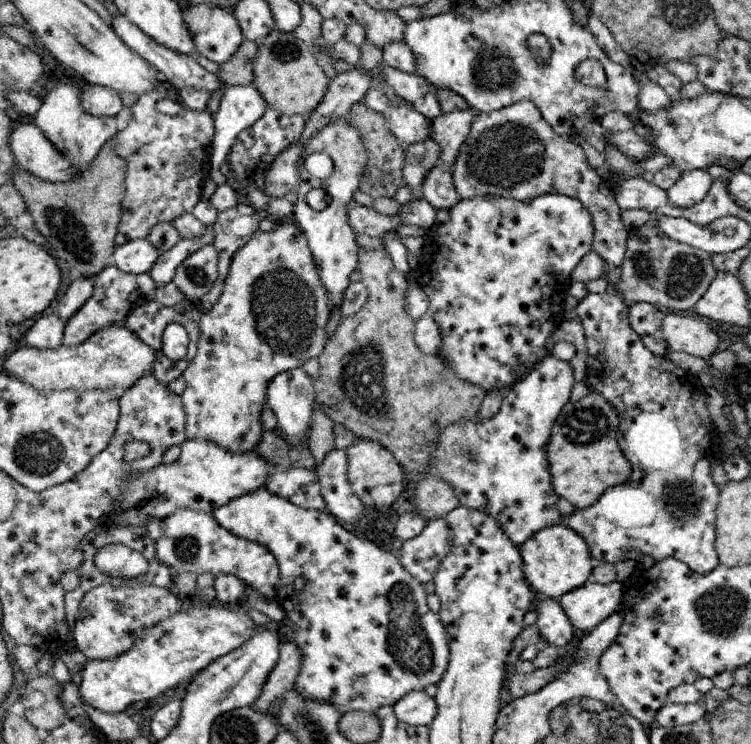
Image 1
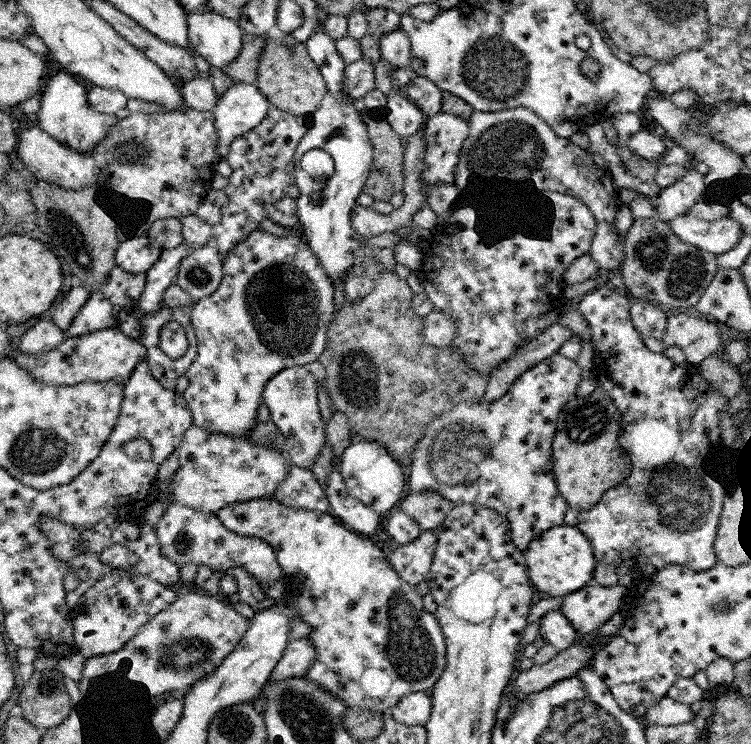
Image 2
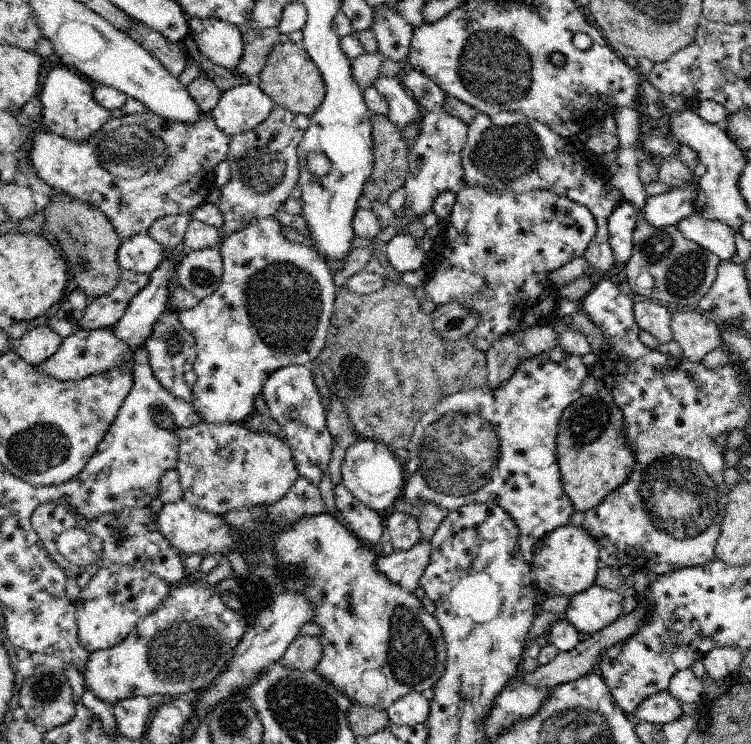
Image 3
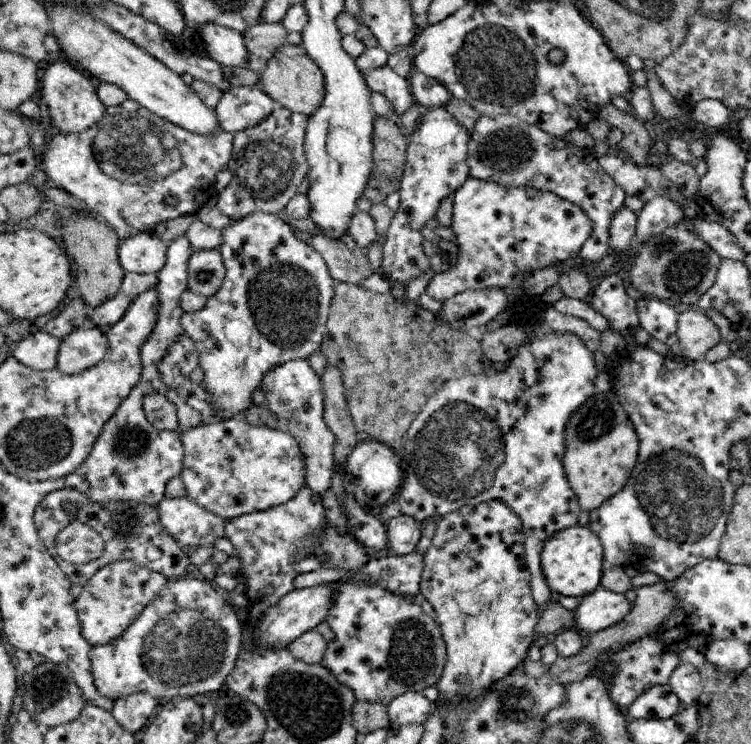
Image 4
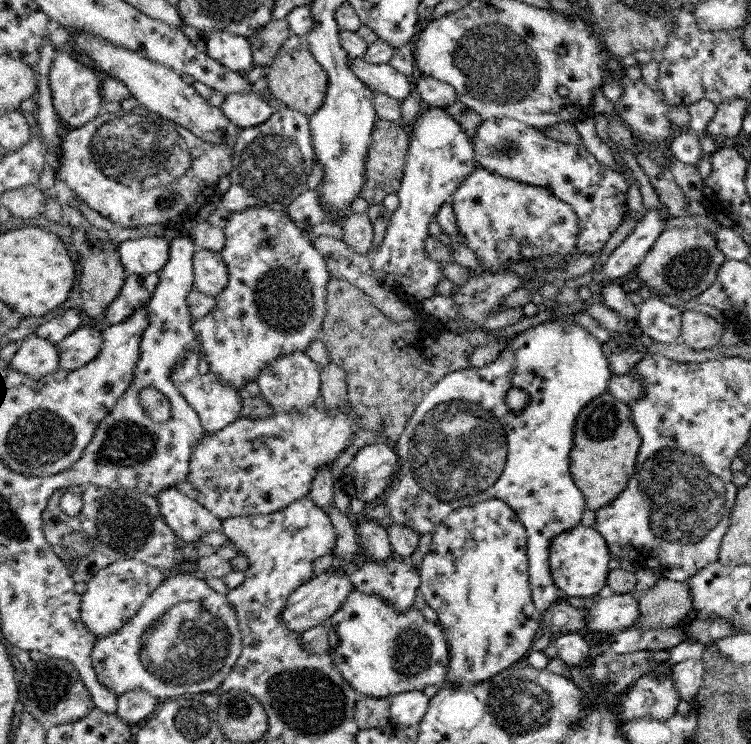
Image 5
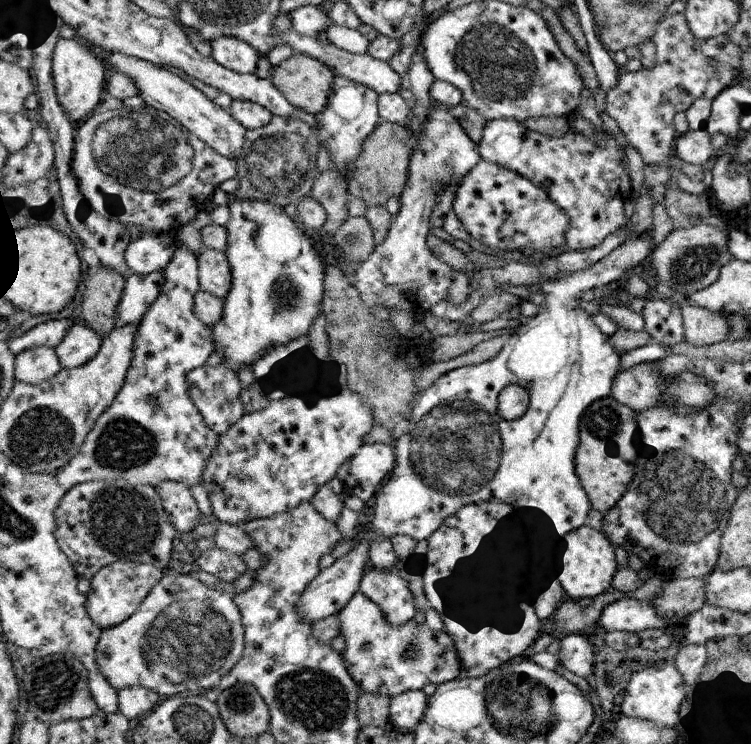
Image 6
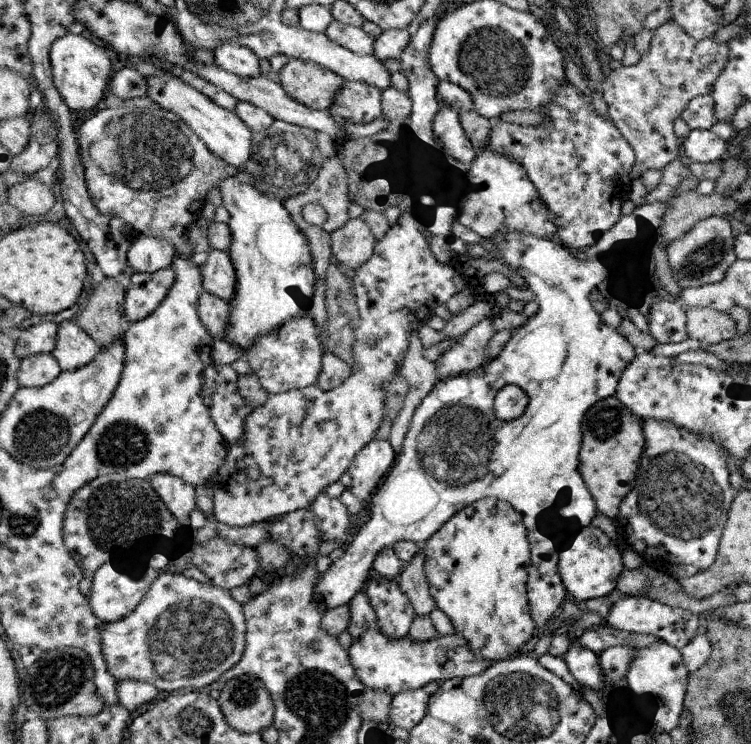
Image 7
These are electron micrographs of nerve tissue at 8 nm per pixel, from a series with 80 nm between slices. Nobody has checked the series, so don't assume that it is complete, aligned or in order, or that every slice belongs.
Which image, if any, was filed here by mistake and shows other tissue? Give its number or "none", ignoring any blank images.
none

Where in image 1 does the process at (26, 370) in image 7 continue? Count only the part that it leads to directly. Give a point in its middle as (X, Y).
(50, 332)

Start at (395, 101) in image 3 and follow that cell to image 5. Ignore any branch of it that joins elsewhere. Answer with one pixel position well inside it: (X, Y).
(383, 79)

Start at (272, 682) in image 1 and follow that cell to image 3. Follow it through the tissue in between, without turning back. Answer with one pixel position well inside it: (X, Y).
(304, 655)

